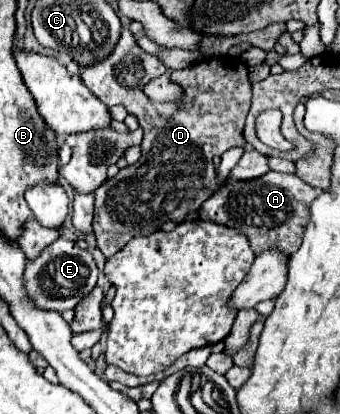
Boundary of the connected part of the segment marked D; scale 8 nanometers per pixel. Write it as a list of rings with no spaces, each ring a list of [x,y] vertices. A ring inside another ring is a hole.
[[[122,29],[120,41],[114,49],[114,53],[90,67],[84,67],[84,85],[106,105],[124,105],[128,113],[138,117],[140,127],[144,127],[144,141],[142,141],[142,157],[130,165],[120,169],[114,177],[108,177],[98,189],[96,189],[96,203],[94,203],[94,233],[100,251],[104,257],[112,257],[118,253],[130,239],[140,235],[152,235],[168,221],[180,221],[186,213],[198,211],[202,201],[210,197],[218,187],[218,169],[212,163],[214,155],[222,155],[226,149],[234,145],[244,145],[244,121],[246,113],[250,109],[252,99],[252,83],[248,79],[248,67],[238,57],[208,57],[198,63],[192,63],[184,69],[174,69],[170,73],[172,81],[180,83],[184,87],[184,101],[182,107],[178,105],[156,105],[148,101],[148,97],[142,93],[142,87],[162,73],[168,73],[170,69],[156,57],[146,53],[138,43],[136,35],[130,33],[130,29]]]

